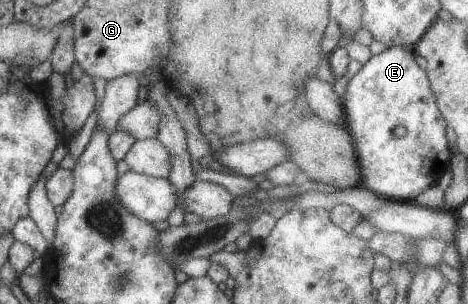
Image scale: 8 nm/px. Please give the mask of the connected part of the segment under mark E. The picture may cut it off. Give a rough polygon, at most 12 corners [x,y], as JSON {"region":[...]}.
{"region":[[412,47],[340,97],[358,185],[413,202],[451,168]]}

